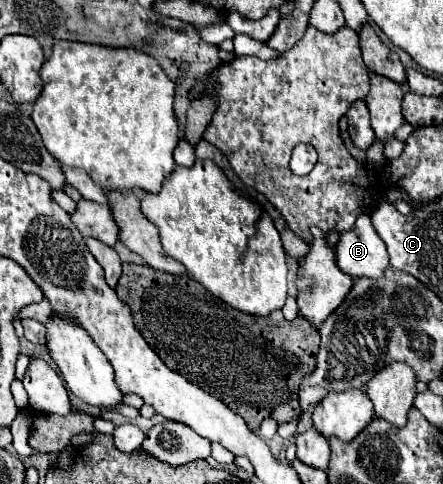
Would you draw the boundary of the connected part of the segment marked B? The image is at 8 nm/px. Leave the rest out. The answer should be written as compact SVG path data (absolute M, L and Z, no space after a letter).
M360 214L354 228L344 232L336 244L338 268L354 278L370 276L382 278L388 266L388 252L384 240L376 234L370 214Z

